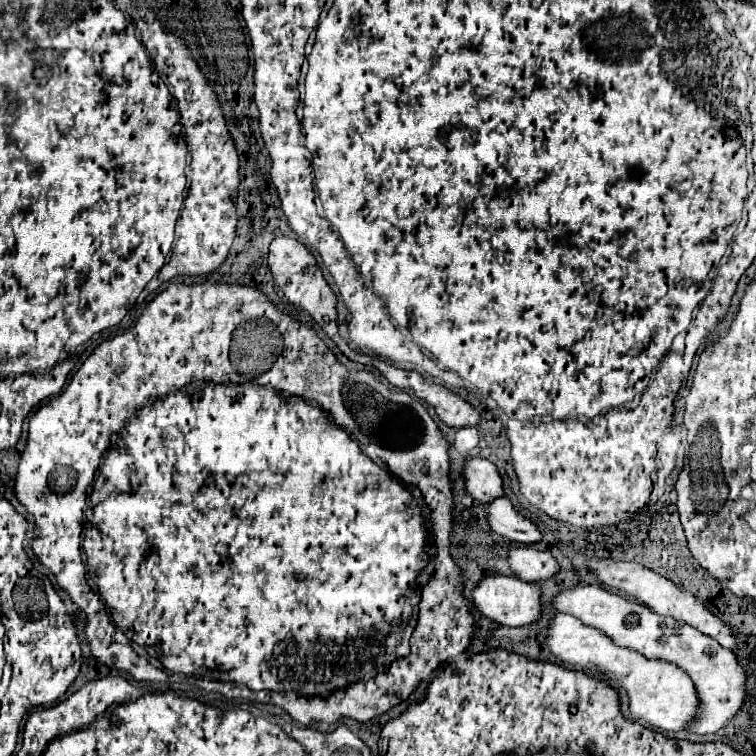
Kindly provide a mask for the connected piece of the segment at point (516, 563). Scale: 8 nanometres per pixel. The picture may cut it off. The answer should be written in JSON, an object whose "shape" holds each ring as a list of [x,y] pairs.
{"shape":[[[529,546],[511,548],[509,564],[511,564],[515,576],[519,576],[525,582],[547,580],[547,578],[553,578],[561,570],[559,562],[549,552],[541,552],[541,550],[529,548]]]}

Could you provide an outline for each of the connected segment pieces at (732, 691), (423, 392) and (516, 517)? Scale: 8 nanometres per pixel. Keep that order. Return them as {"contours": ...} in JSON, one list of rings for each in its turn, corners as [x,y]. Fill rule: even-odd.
{"contours":[[[[577,586],[573,590],[563,590],[555,600],[555,610],[571,614],[583,624],[607,632],[615,640],[615,644],[635,648],[647,658],[661,658],[685,668],[685,672],[695,682],[697,694],[701,698],[701,712],[695,718],[691,732],[713,734],[725,728],[739,714],[745,702],[747,688],[745,670],[739,666],[737,656],[731,650],[715,644],[715,640],[703,636],[699,630],[675,618],[659,616],[649,608],[643,608],[643,604],[629,602],[623,596],[613,594],[601,586]]],[[[387,366],[387,368],[389,368],[387,380],[391,384],[395,384],[399,388],[411,388],[417,398],[425,400],[427,404],[431,404],[437,410],[439,420],[445,422],[447,426],[465,428],[465,426],[477,426],[479,424],[481,414],[469,402],[465,402],[461,396],[453,394],[445,386],[431,384],[429,380],[425,380],[417,372],[405,372],[405,370],[399,370],[395,366]]],[[[505,496],[491,502],[489,524],[497,534],[519,544],[537,544],[543,540],[541,530],[529,518],[519,514],[511,500]]]]}

